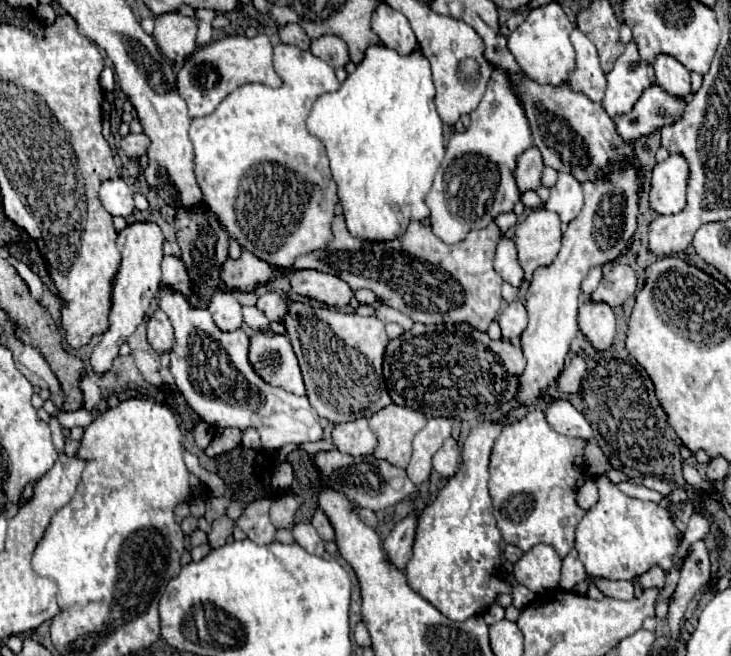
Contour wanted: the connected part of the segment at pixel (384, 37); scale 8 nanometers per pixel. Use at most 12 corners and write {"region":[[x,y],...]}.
{"region":[[385,2],[373,14],[383,46],[401,56],[419,46],[407,18]]}

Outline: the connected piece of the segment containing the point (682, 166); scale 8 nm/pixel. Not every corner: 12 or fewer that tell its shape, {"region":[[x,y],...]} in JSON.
{"region":[[671,154],[653,168],[651,208],[687,204],[687,160]]}

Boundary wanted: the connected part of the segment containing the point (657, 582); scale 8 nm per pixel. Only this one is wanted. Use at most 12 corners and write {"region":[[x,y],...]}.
{"region":[[651,566],[651,570],[639,578],[641,588],[663,588],[663,568]]}

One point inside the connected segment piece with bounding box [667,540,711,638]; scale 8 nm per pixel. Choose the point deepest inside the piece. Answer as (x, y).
(696, 570)

